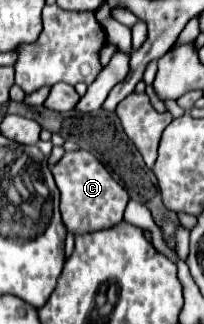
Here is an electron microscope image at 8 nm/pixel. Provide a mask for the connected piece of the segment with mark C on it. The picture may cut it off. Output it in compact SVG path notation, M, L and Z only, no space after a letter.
M87 150L65 152L65 156L53 166L53 176L61 192L61 216L67 230L73 236L111 228L123 220L123 210L129 202L127 190L113 180L107 168Z

